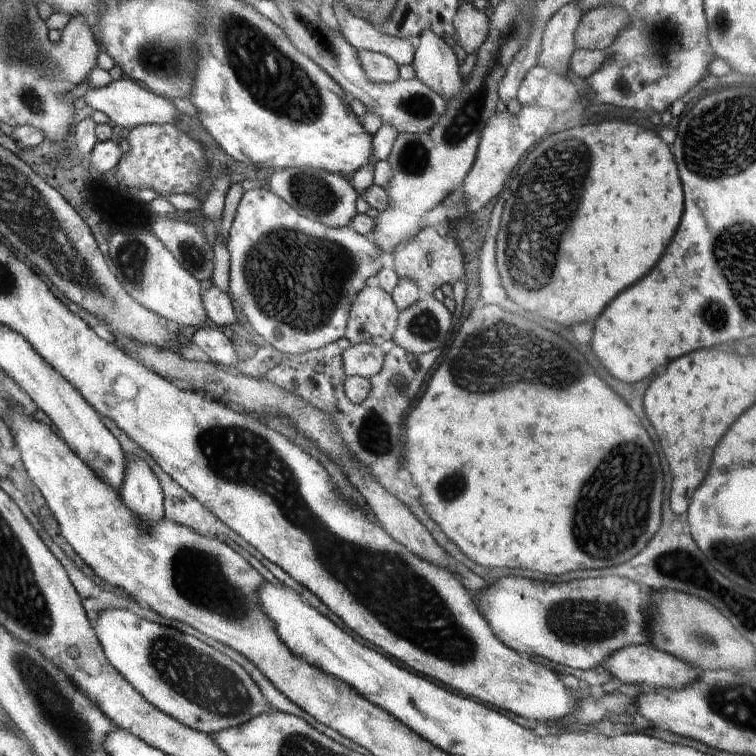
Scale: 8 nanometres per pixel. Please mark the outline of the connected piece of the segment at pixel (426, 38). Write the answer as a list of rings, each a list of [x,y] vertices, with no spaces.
[[[423,32],[418,40],[412,62],[416,70],[414,79],[418,78],[445,100],[454,98],[465,81],[454,50],[434,32]]]

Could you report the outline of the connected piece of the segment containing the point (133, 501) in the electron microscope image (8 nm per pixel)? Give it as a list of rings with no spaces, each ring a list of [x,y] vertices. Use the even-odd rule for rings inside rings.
[[[138,456],[126,457],[126,472],[119,494],[126,508],[140,518],[140,523],[148,522],[152,516],[164,516],[164,492],[160,480],[146,460]]]

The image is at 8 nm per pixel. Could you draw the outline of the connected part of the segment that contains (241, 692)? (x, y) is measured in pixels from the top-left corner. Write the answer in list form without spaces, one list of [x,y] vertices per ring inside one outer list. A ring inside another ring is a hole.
[[[118,608],[104,610],[92,625],[116,672],[158,710],[194,730],[218,734],[274,710],[240,664],[194,636]]]

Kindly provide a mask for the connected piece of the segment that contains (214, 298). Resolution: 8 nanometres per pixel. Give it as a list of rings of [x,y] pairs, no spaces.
[[[210,284],[207,290],[202,291],[202,302],[211,324],[220,329],[228,328],[238,323],[238,318],[232,300],[228,293]]]

